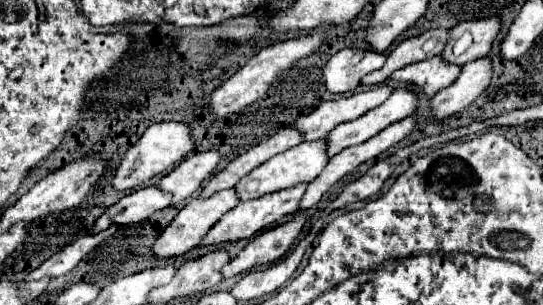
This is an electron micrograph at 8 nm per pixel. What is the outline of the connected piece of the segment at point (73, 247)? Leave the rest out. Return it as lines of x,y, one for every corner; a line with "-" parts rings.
111,224
111,226
109,226
107,230
103,230
103,232
97,232
97,234
89,232
89,234
79,236
75,242
63,246
59,252
55,252
51,258
47,258
37,270
33,270
33,272
29,274
29,280
39,280
39,278
43,278
43,276
63,276
63,274
67,274
69,270
73,270
73,268
79,264
79,260
81,260
87,252
91,252
91,250
93,250
97,244
101,244
105,238
113,236
115,230
117,230
117,226

